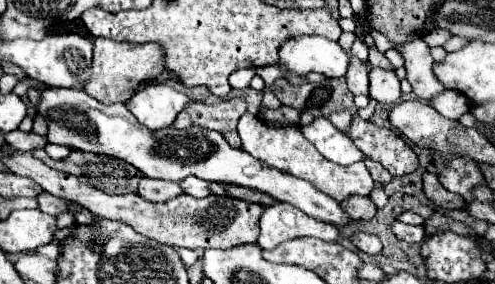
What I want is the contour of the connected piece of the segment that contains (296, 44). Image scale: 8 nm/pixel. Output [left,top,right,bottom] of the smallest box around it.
[256,35,348,109]

